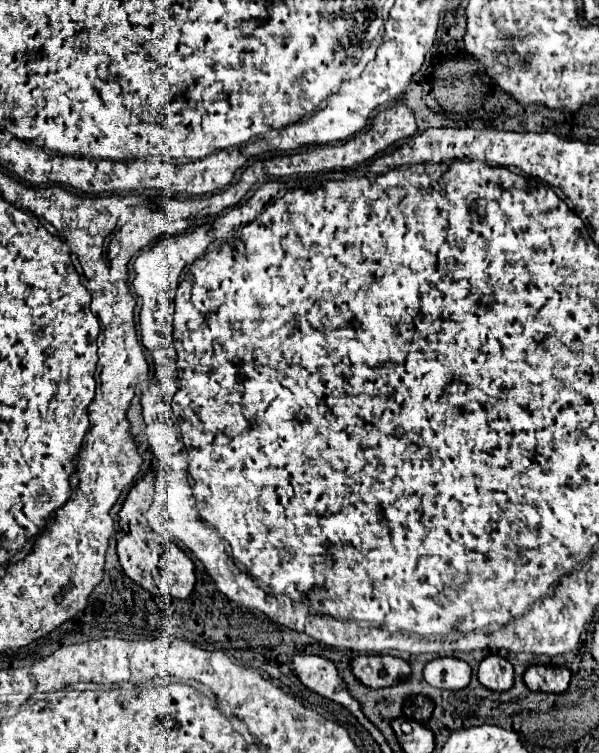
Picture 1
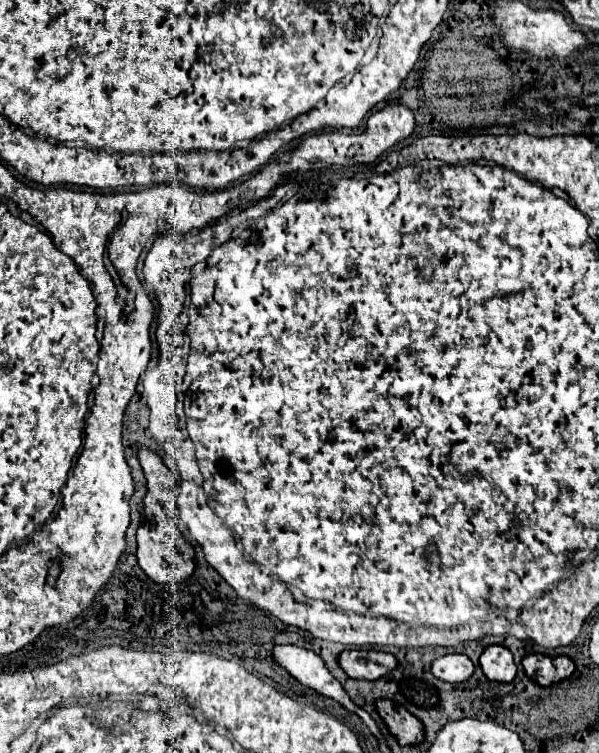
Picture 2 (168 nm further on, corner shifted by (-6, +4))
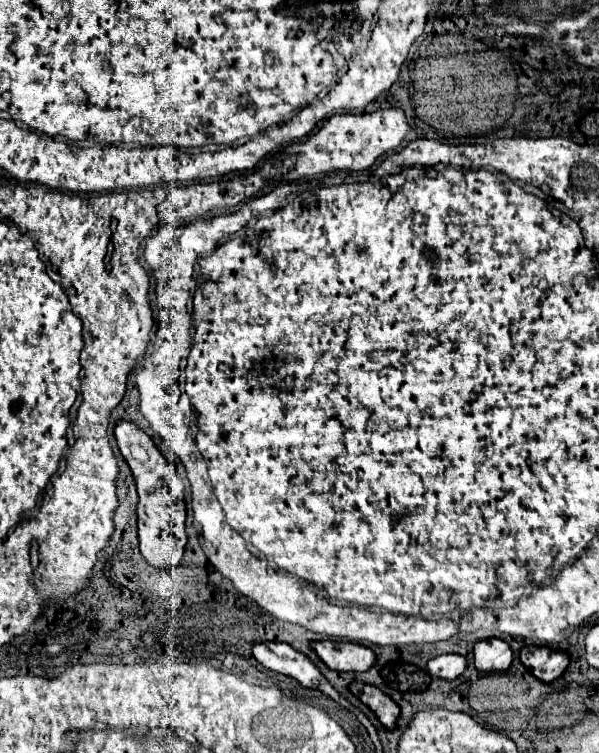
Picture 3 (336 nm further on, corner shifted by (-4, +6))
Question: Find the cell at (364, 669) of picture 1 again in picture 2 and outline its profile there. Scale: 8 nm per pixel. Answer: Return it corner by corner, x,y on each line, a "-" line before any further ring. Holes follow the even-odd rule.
348,650
340,654
342,670
356,680
378,680
398,666
398,658
376,650

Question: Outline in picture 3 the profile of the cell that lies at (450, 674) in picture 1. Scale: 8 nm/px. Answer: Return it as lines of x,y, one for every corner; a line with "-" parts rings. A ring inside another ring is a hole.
442,654
428,662
428,670
432,676
454,680
466,670
466,658
460,654

